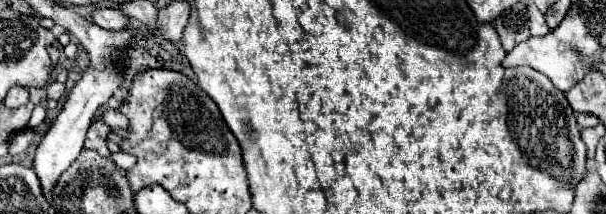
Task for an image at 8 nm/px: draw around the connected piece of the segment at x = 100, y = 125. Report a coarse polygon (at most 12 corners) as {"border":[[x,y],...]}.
{"border":[[92,122],[84,146],[108,156],[108,124]]}

